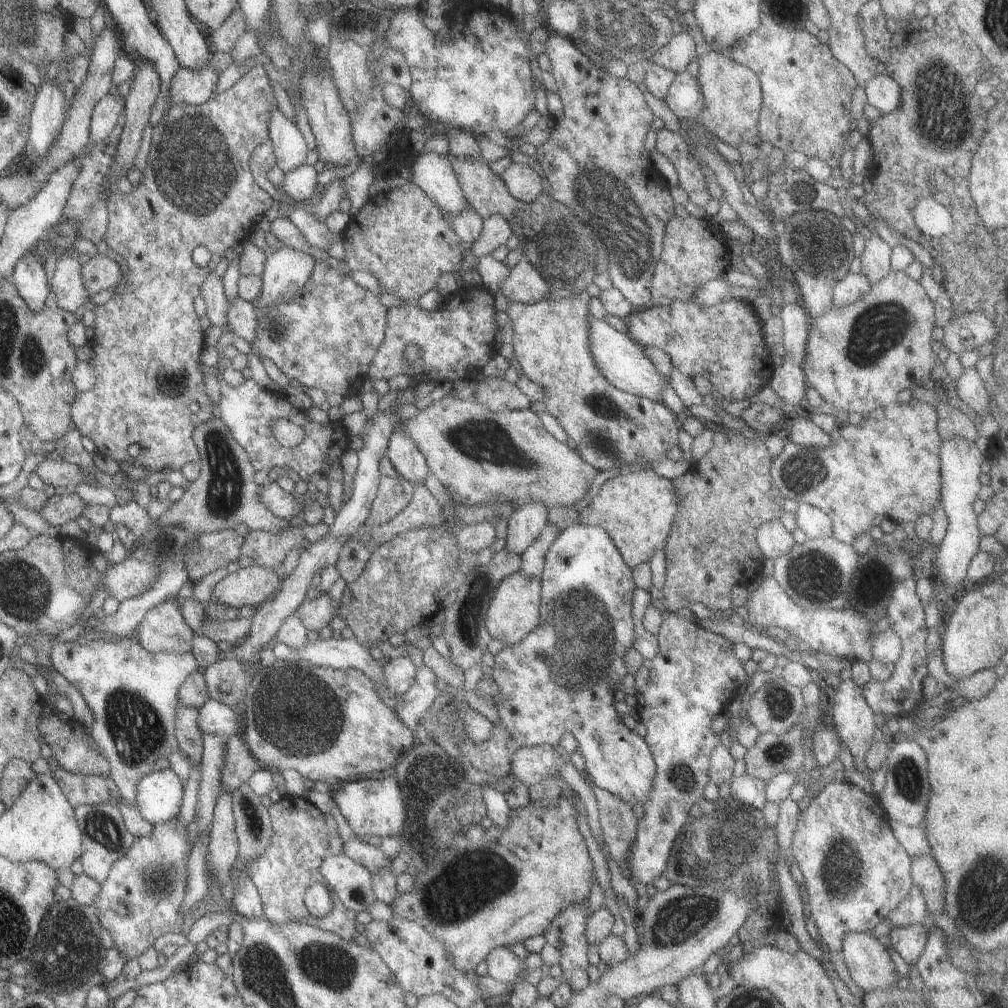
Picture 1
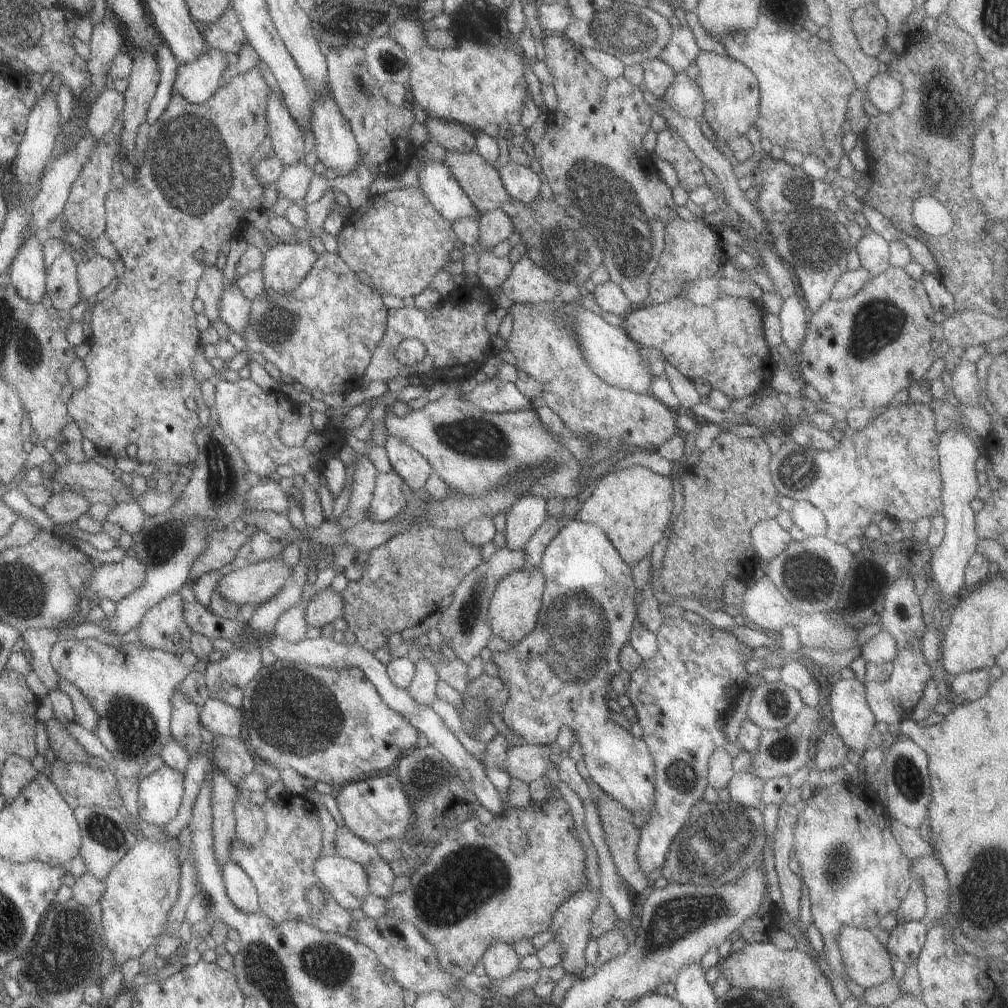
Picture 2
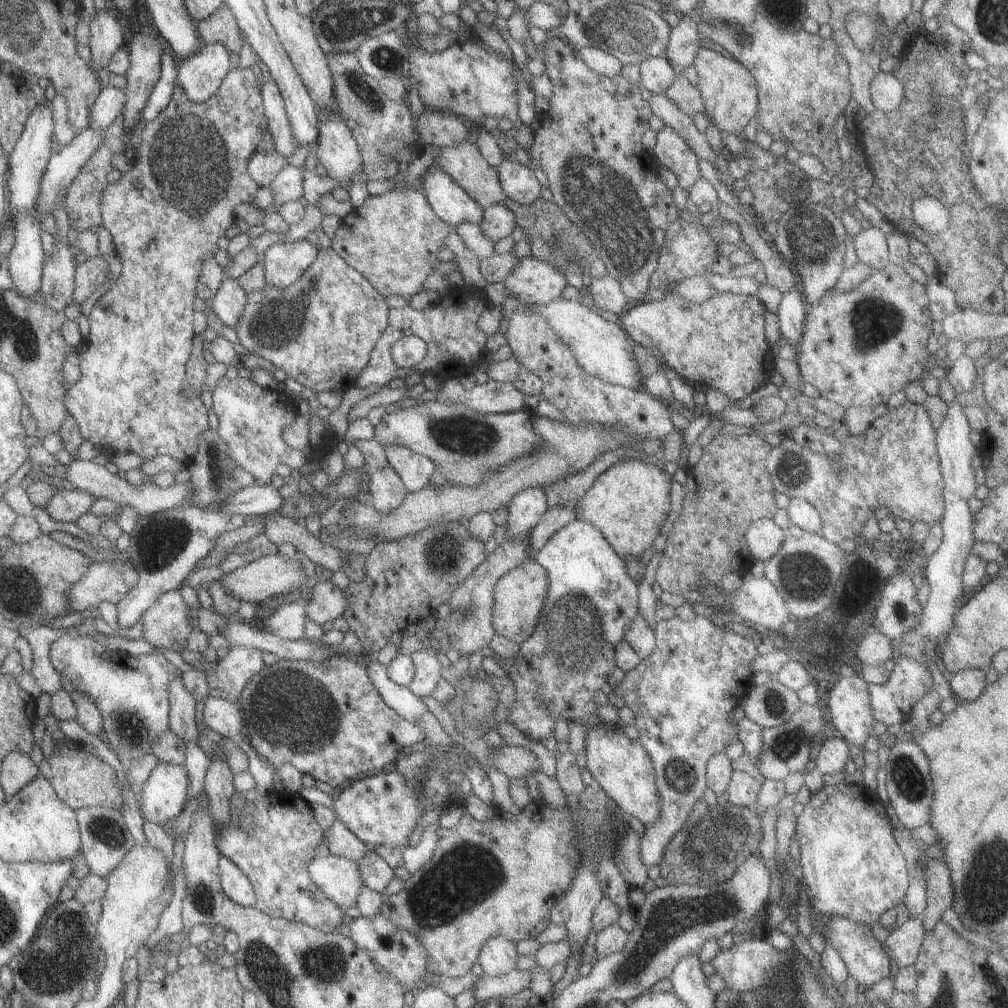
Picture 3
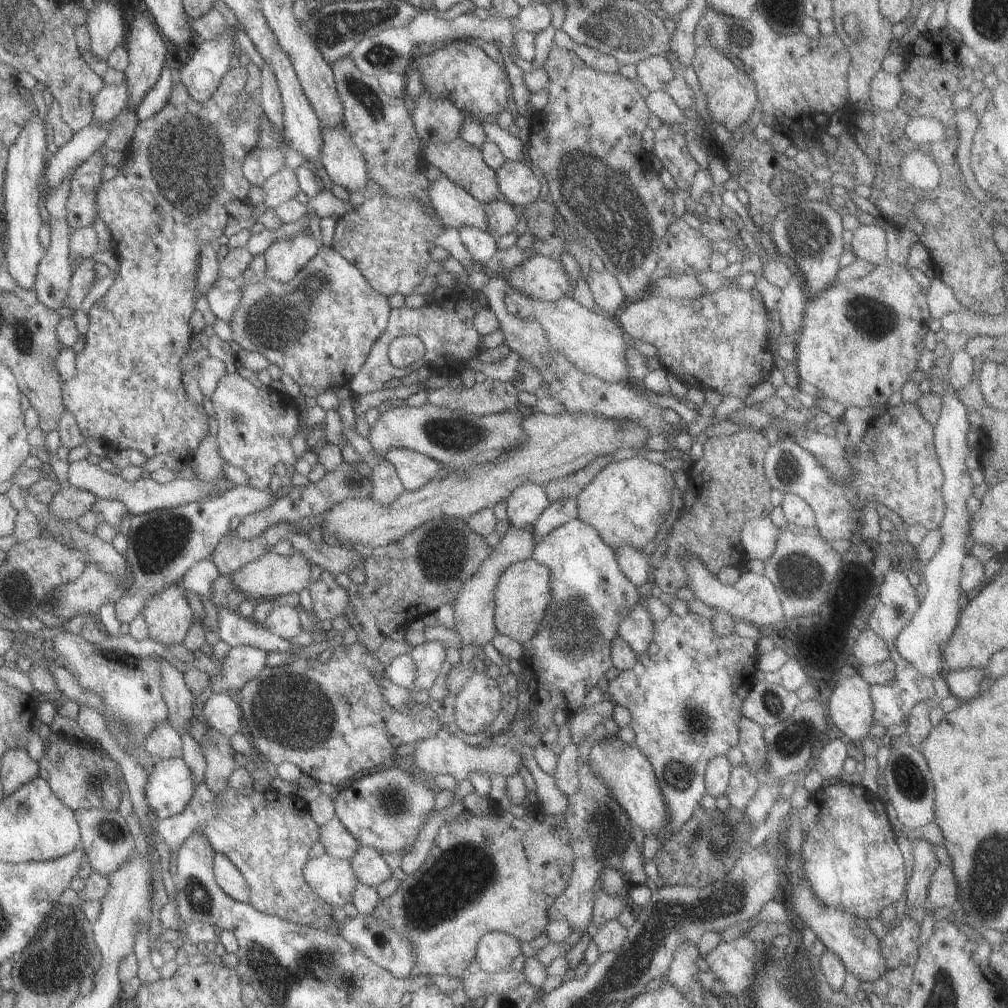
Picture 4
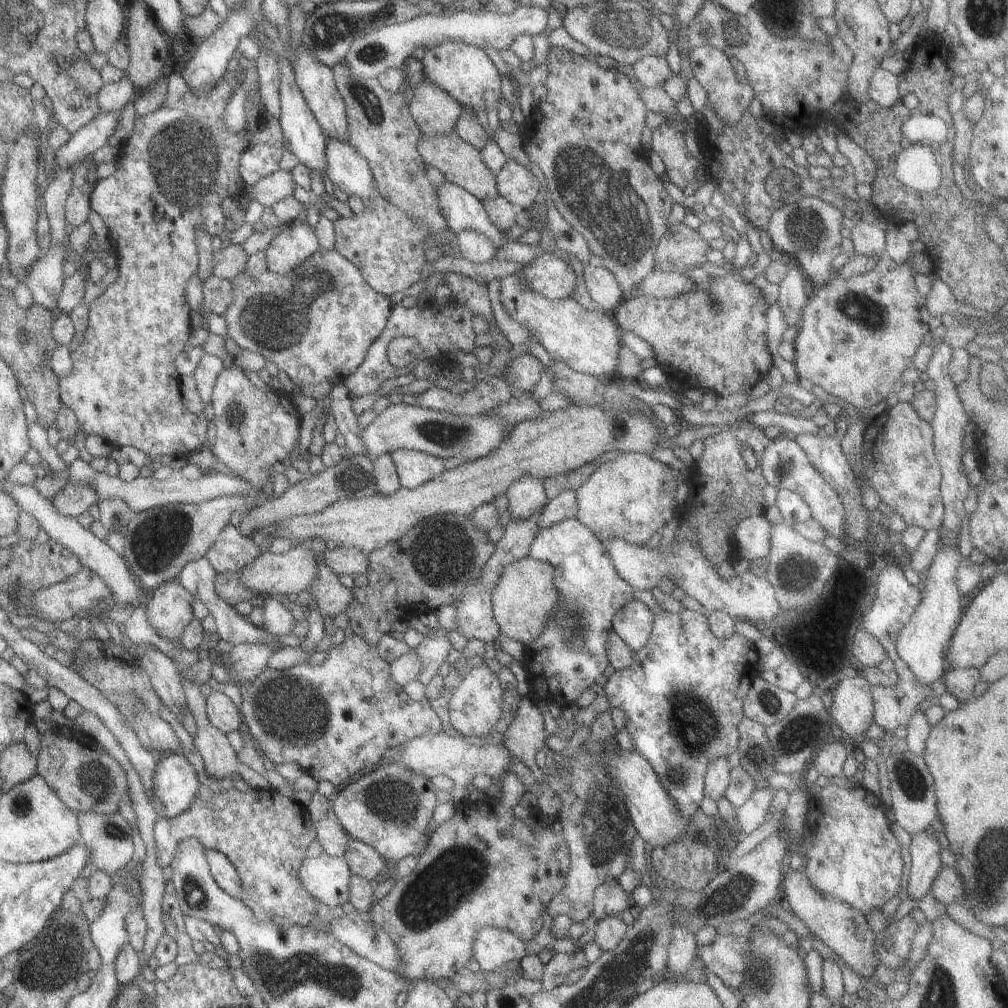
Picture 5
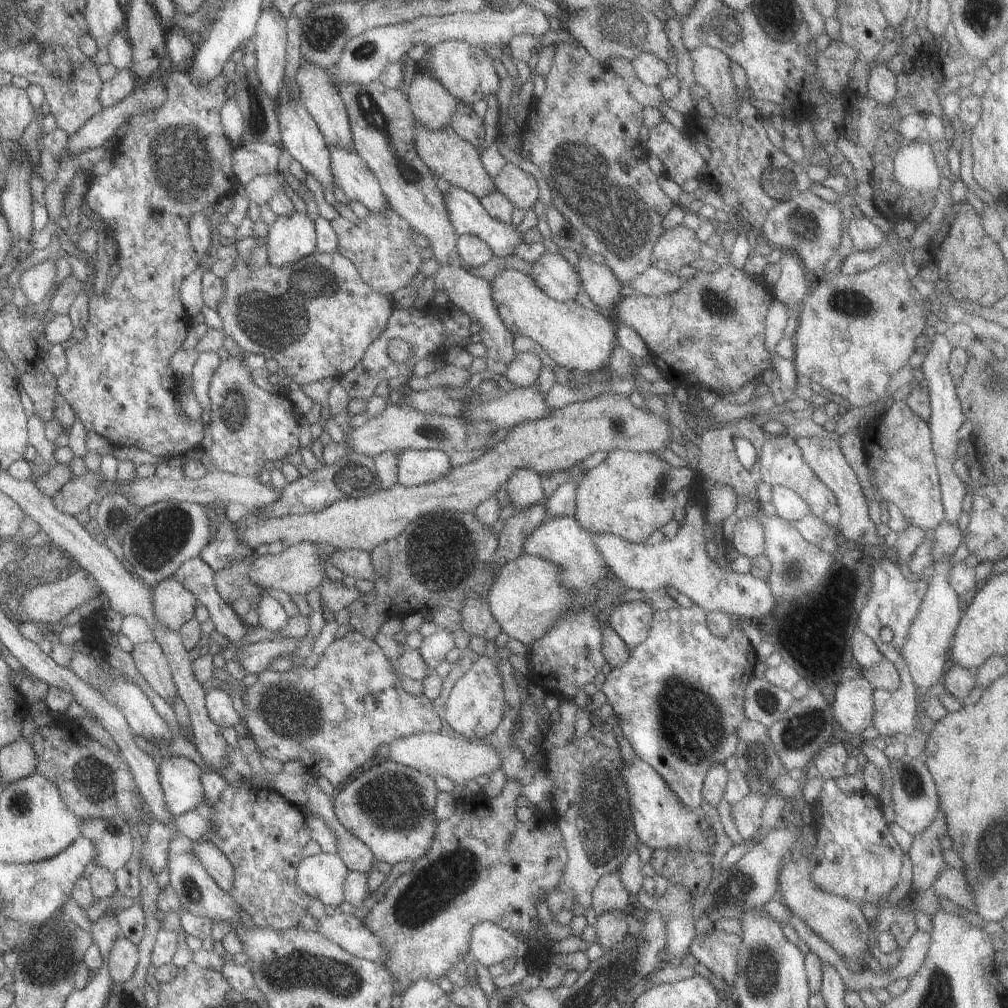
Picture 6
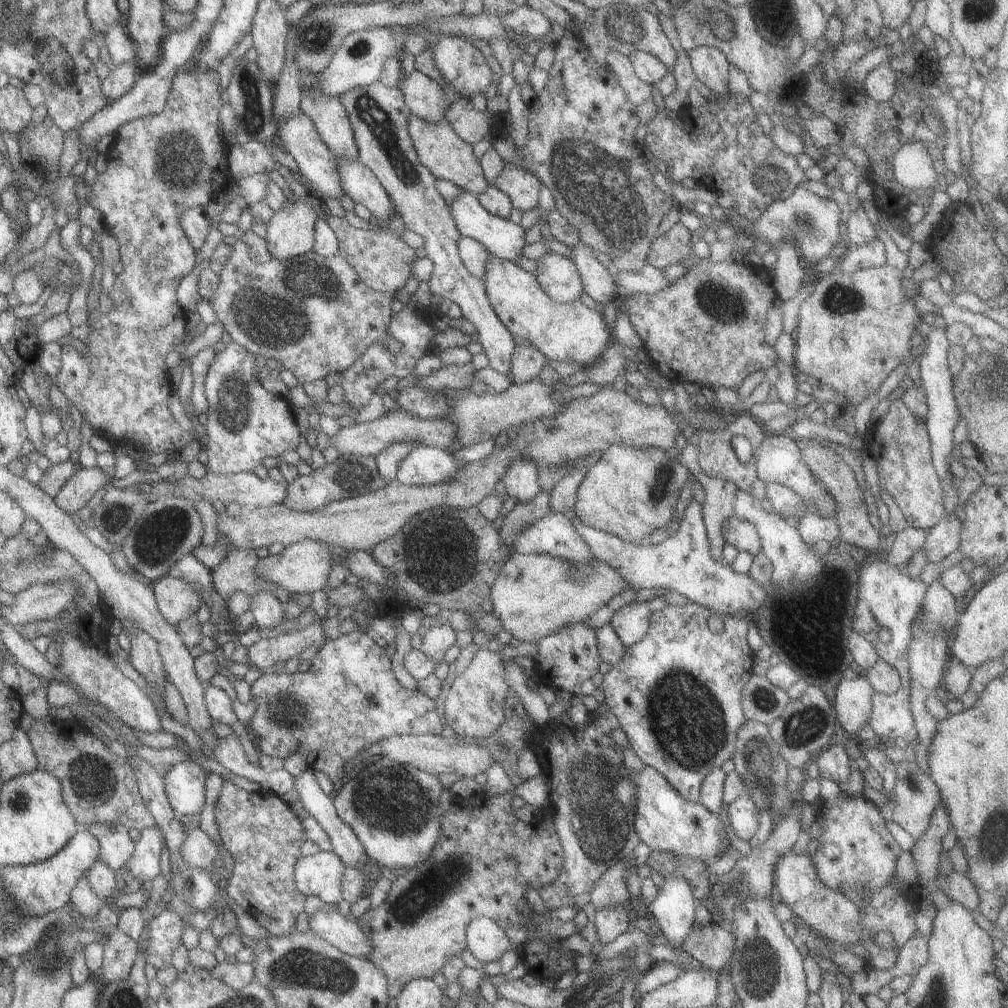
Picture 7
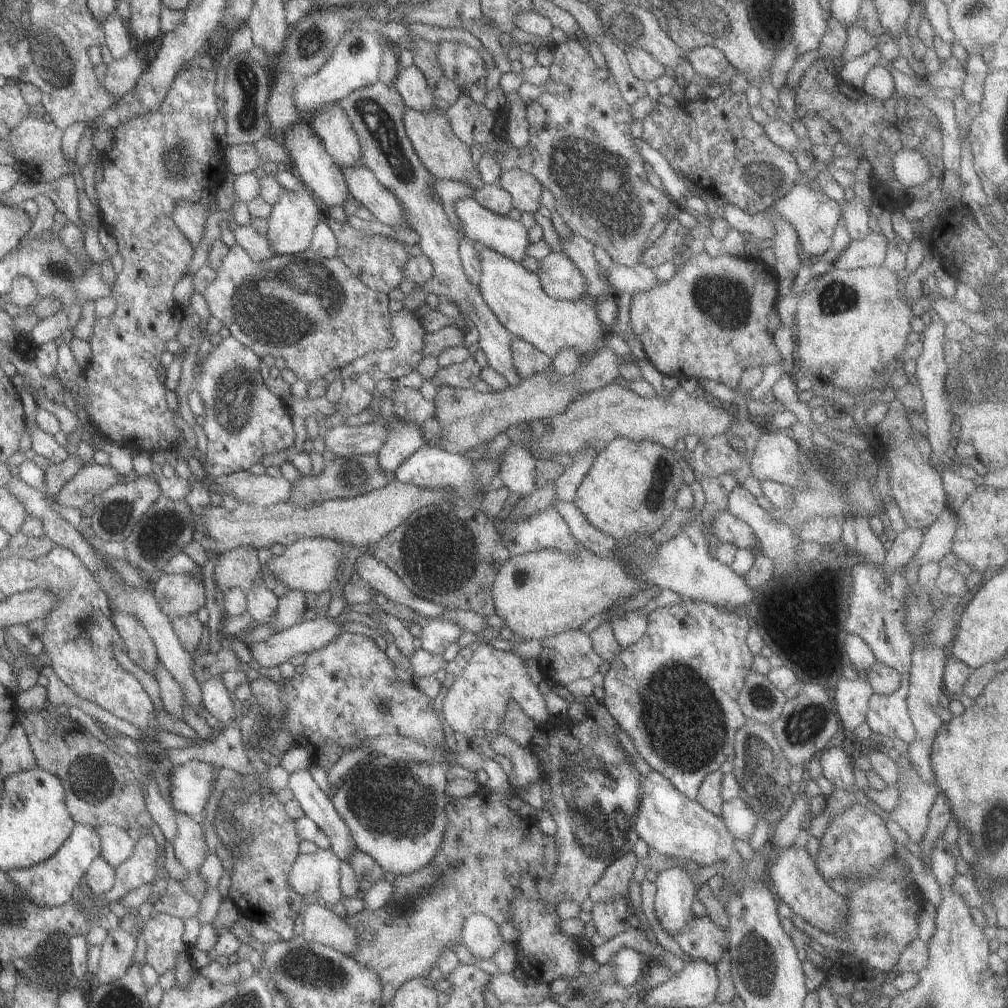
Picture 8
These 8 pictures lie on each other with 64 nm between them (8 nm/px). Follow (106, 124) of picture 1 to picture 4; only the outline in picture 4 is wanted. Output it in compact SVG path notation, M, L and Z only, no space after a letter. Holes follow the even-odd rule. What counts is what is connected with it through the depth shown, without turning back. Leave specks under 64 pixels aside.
M123 82L118 85L107 85L94 97L93 122L110 123L127 107L129 90Z

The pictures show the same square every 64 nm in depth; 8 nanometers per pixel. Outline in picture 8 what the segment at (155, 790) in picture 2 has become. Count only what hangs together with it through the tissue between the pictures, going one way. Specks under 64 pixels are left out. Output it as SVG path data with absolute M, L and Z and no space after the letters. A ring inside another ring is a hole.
M189 760L175 768L171 774L171 806L182 814L199 817L220 768L197 760Z

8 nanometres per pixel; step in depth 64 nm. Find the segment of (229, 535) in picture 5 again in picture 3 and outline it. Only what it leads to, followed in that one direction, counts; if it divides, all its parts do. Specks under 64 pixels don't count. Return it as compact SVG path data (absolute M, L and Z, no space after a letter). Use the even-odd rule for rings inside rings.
M264 532L257 534L249 541L238 543L219 564L224 570L224 575L247 565L249 562L255 561L266 555L278 553L278 545L274 544Z

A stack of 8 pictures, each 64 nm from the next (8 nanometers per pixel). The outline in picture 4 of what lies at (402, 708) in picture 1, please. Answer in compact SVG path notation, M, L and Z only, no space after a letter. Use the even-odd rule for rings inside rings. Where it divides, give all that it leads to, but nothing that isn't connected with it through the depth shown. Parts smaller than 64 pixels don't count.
M431 641L413 647L409 653L417 666L417 675L410 688L429 691L441 673L442 662L445 661L446 643Z

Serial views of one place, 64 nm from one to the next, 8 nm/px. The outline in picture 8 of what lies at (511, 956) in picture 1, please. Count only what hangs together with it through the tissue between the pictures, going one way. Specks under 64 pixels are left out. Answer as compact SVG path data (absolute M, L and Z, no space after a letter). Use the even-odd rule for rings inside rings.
M469 914L461 930L461 944L466 946L477 959L492 960L494 953L506 944L498 927L486 915Z

